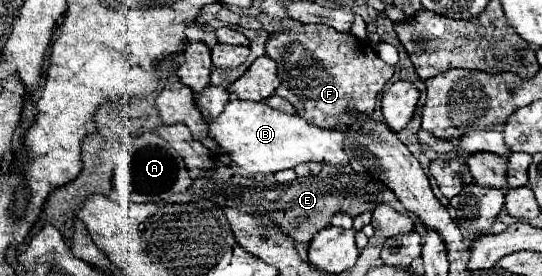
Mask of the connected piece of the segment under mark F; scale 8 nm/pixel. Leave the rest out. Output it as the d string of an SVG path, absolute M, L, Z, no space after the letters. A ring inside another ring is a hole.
M304 24L300 28L278 30L268 38L266 54L278 62L280 86L276 94L294 104L298 116L320 128L358 128L362 118L356 118L352 110L370 116L376 108L380 90L394 74L394 66L382 62L368 42L352 34L336 32L326 24Z

